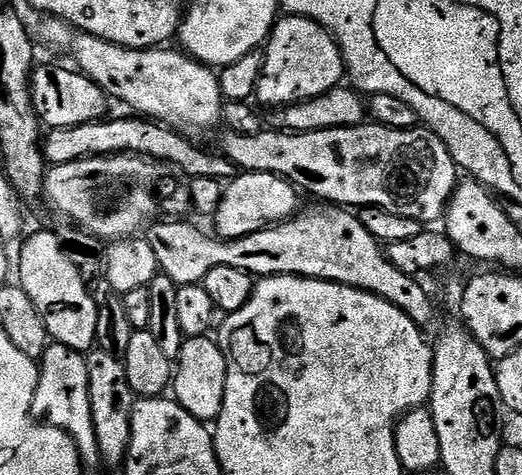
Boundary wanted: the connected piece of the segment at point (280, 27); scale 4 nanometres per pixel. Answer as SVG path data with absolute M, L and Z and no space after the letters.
M286 16L275 23L270 39L264 45L266 65L262 71L262 77L258 83L256 93L257 103L267 104L273 110L282 110L287 106L301 104L303 100L311 100L322 96L328 90L339 87L344 80L344 65L342 62L342 49L334 40L334 37L321 28L316 21L308 16Z

